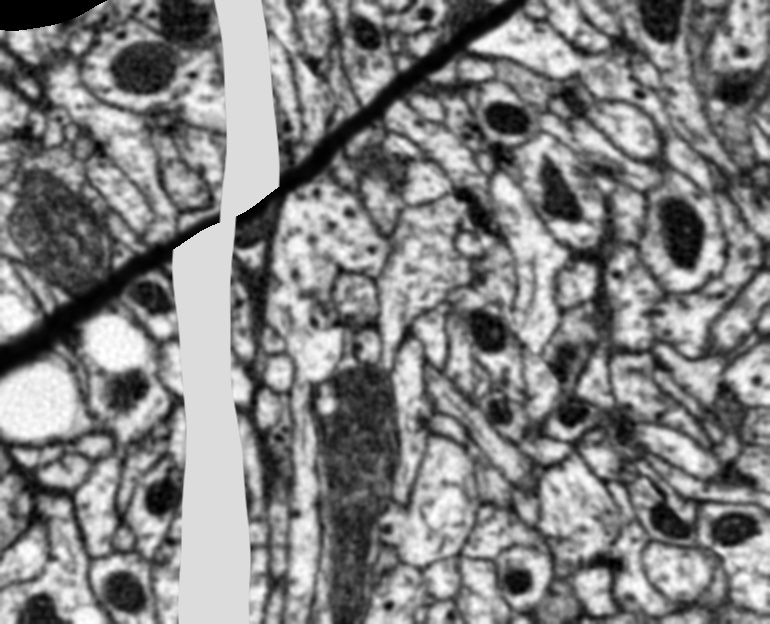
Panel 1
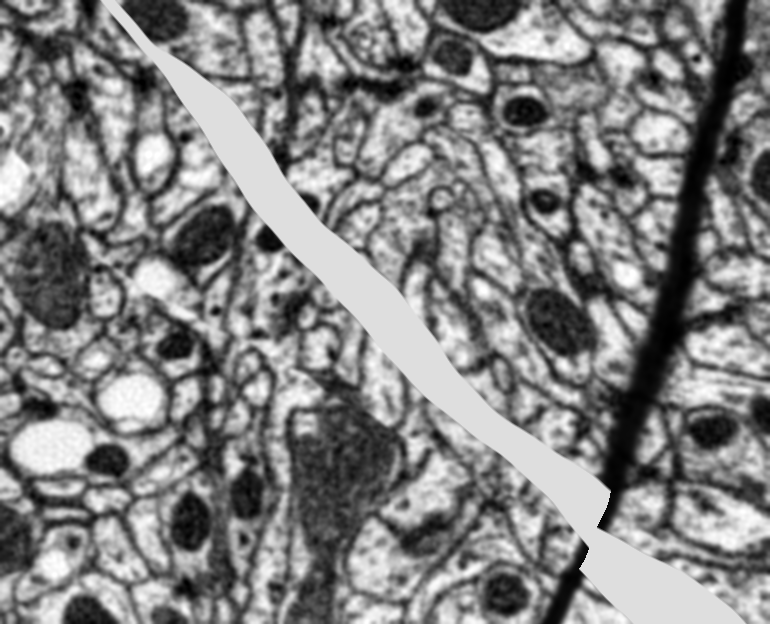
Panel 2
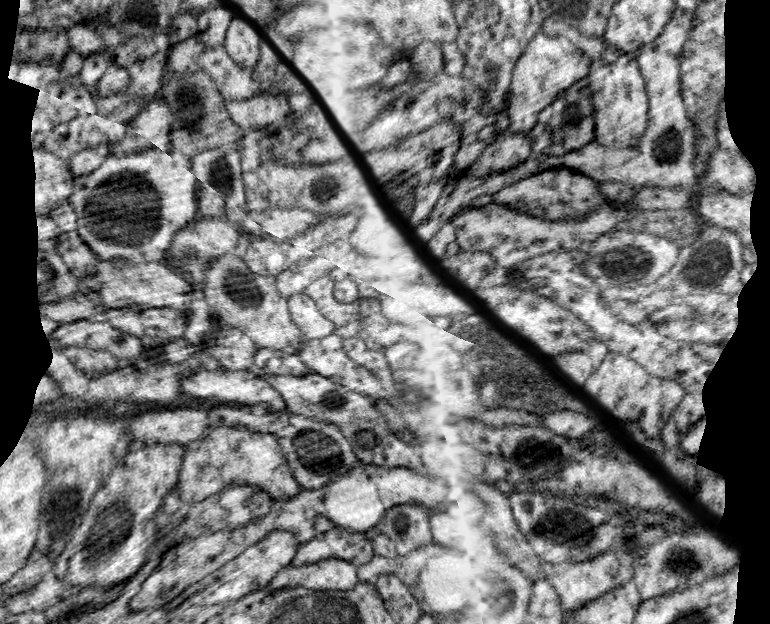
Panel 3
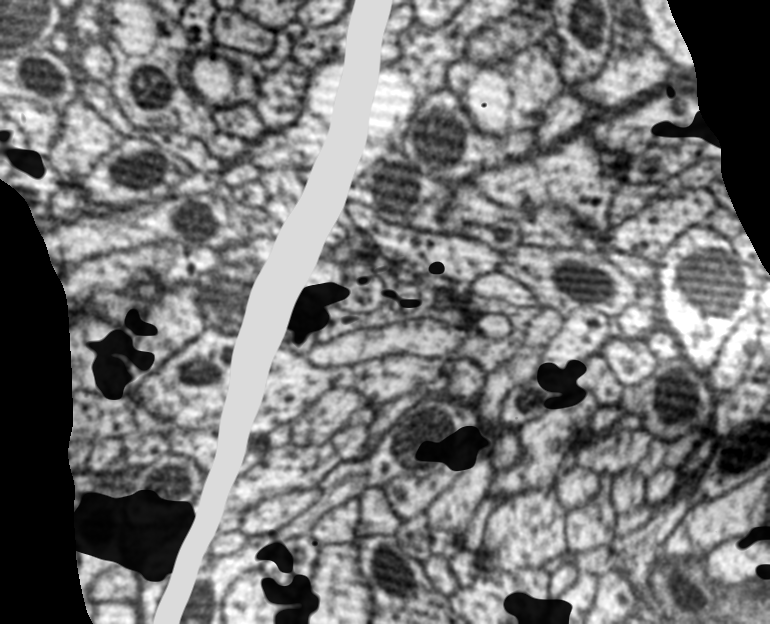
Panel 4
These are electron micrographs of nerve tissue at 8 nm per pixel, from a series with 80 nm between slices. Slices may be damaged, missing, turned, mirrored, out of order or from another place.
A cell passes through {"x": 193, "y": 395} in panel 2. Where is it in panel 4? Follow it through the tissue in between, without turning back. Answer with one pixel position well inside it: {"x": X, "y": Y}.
{"x": 244, "y": 122}

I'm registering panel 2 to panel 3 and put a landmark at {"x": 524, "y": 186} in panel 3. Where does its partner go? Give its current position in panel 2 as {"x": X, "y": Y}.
{"x": 588, "y": 460}

